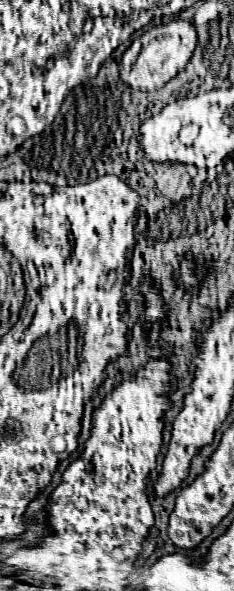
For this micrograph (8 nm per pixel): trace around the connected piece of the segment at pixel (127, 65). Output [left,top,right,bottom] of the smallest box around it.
[119,20,197,92]

